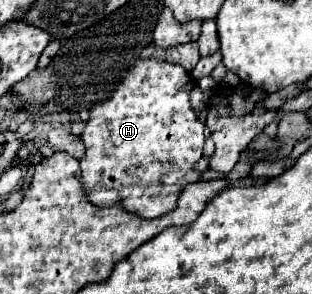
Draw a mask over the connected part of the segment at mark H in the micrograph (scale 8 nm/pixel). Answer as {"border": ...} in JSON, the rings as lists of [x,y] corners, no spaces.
{"border":[[[137,59],[111,99],[91,109],[91,117],[81,135],[85,143],[85,157],[81,159],[83,185],[89,193],[91,203],[95,205],[113,205],[121,201],[127,211],[153,219],[175,209],[177,195],[181,189],[193,181],[199,181],[193,165],[201,159],[203,153],[203,129],[197,113],[191,107],[191,91],[195,89],[193,75],[181,65],[171,65],[159,59]]]}

